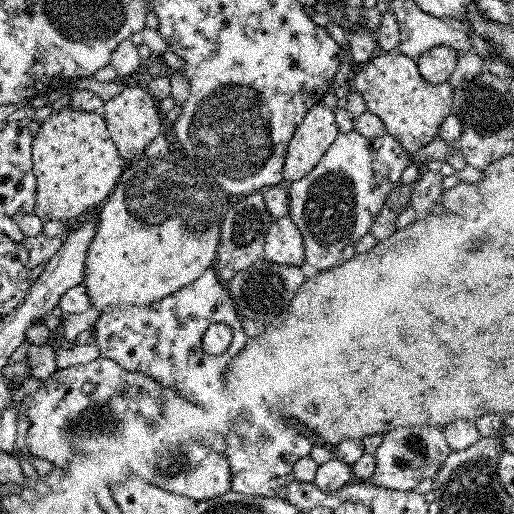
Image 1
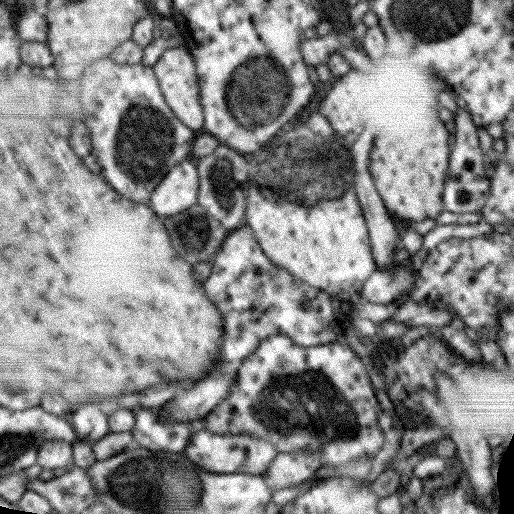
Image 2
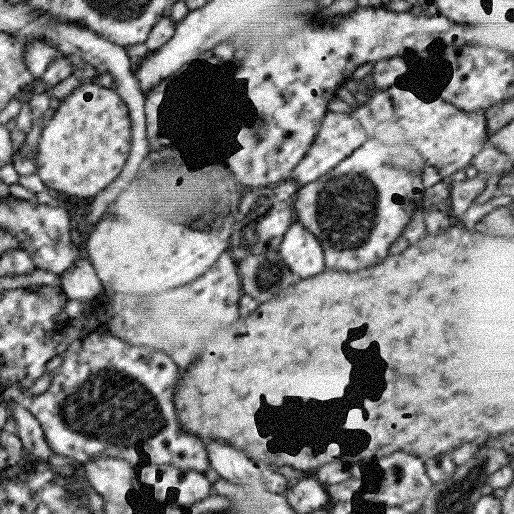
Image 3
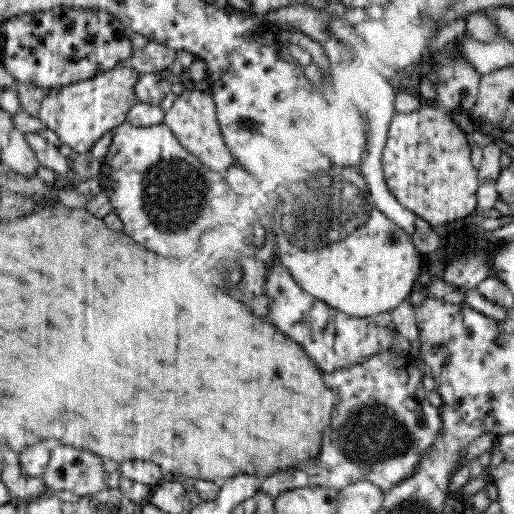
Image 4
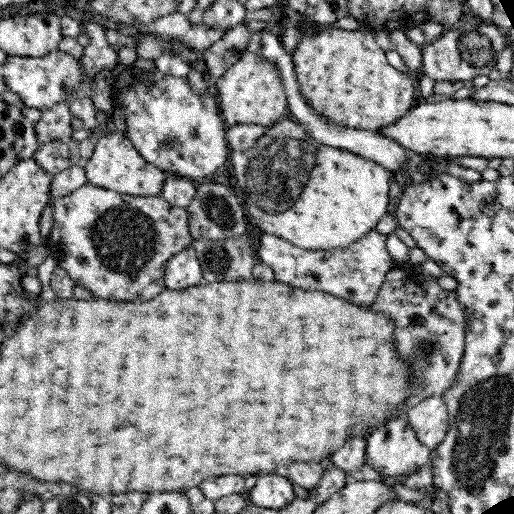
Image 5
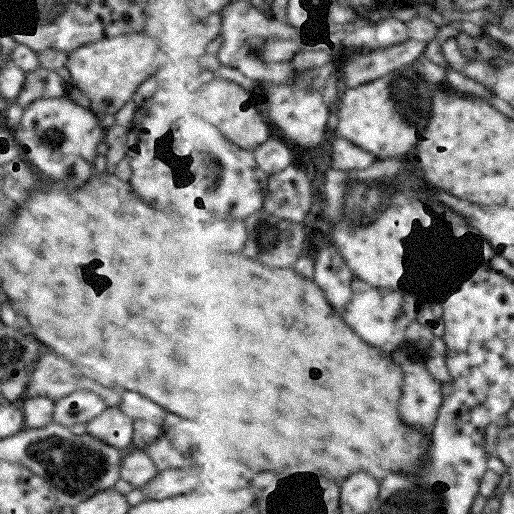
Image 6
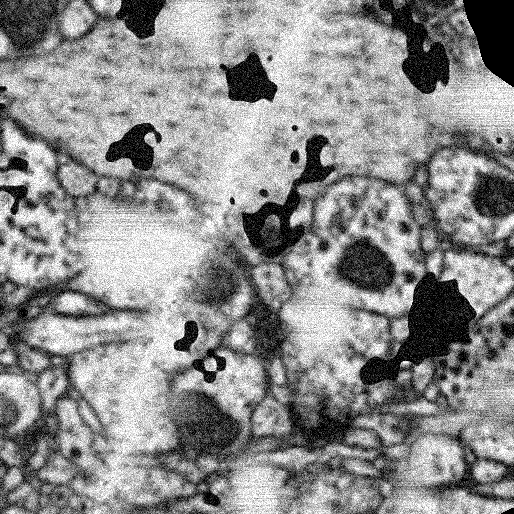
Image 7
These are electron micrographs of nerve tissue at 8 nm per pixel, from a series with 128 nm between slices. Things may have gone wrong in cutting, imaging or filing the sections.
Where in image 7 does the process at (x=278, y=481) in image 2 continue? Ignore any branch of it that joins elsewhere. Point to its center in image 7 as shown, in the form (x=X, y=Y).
(x=76, y=18)

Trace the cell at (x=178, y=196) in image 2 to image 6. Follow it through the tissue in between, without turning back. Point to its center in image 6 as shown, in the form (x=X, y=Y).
(x=229, y=236)

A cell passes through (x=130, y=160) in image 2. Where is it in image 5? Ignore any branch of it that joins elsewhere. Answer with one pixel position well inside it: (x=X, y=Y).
(x=119, y=247)

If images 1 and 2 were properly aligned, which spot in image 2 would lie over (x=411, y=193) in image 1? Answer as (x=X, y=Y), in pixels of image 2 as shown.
(x=69, y=109)

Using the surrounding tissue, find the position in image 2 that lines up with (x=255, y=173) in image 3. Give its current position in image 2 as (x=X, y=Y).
(x=240, y=137)

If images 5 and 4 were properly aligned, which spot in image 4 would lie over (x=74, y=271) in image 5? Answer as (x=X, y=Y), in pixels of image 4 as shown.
(x=109, y=199)

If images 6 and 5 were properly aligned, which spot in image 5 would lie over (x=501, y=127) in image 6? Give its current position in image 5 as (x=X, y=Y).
(x=359, y=44)

